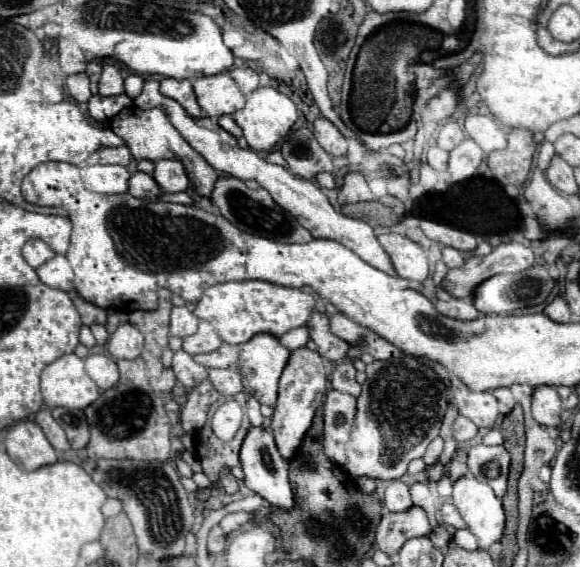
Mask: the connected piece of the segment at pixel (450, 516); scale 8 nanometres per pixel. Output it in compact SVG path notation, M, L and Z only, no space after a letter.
M446 501L446 503L442 505L440 513L442 513L442 521L444 521L446 525L452 525L454 529L462 529L462 527L466 527L466 523L464 523L464 519L460 517L458 509L456 509L450 501Z

